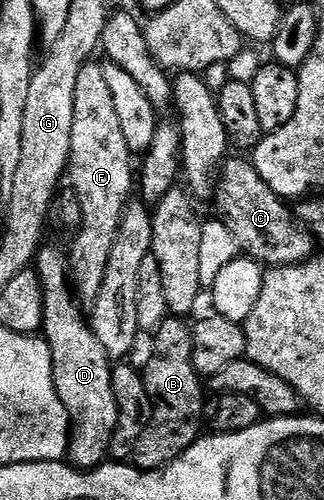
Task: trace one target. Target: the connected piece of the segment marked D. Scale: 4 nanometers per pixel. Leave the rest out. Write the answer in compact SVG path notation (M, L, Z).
M43 246L38 252L36 270L44 289L44 321L41 334L52 353L52 377L56 385L56 393L60 401L64 401L64 409L70 418L70 449L68 459L73 466L79 469L93 469L107 462L110 454L112 433L116 429L116 393L112 393L112 360L109 353L96 341L94 331L91 329L87 316L82 315L83 308L76 298L72 286L70 264L65 250L58 247Z

